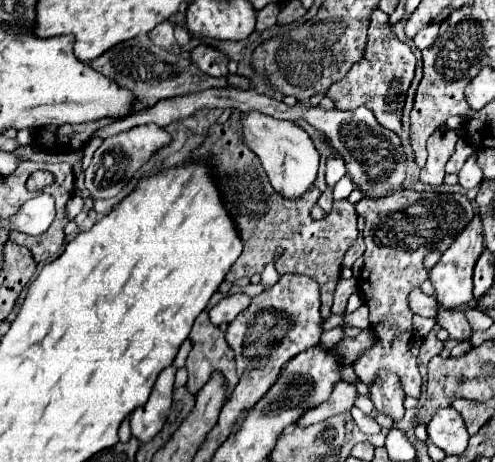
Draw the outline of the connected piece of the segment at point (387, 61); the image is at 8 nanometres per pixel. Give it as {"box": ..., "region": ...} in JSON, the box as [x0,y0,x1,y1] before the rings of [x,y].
{"box":[326,9,416,133],"region":[[[376,9],[370,19],[364,57],[356,65],[352,65],[348,75],[336,81],[336,85],[332,85],[326,95],[334,101],[336,109],[356,109],[360,105],[368,107],[382,127],[398,133],[402,129],[400,115],[404,107],[406,89],[410,87],[410,81],[414,77],[414,67],[416,67],[416,59],[410,47],[392,35],[392,27],[388,25],[388,15]]]}

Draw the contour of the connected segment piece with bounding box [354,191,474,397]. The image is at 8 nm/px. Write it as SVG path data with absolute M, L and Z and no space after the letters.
M396 191L392 197L370 199L362 197L356 203L356 213L364 217L364 241L366 265L362 269L360 291L366 305L370 307L370 327L374 331L374 343L370 349L360 353L354 361L354 371L358 379L366 385L376 377L376 369L392 369L400 381L402 389L410 397L420 397L420 373L418 363L412 359L410 341L414 337L412 311L408 311L408 293L412 287L424 283L428 273L424 269L424 255L434 249L448 249L456 233L468 225L474 217L472 203L460 195L440 195L440 193L418 193L418 191Z

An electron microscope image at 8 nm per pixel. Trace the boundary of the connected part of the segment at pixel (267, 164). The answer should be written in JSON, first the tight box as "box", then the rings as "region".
{"box":[240,111,320,199],"region":[[[258,111],[242,113],[240,125],[242,125],[244,145],[256,153],[256,157],[260,159],[262,167],[268,173],[272,187],[288,199],[302,197],[302,193],[306,193],[308,187],[316,179],[318,159],[320,159],[318,151],[314,147],[314,141],[308,137],[308,133],[298,123],[280,121],[280,119],[274,119],[270,115],[258,113]]]}

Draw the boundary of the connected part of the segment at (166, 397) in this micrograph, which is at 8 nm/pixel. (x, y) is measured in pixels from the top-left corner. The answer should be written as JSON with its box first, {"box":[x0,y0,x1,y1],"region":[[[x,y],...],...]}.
{"box":[130,365,176,443],"region":[[[172,365],[166,367],[156,379],[148,403],[144,407],[138,407],[130,415],[132,435],[138,441],[142,441],[142,443],[152,441],[160,433],[160,429],[164,427],[168,413],[170,413],[170,405],[172,405],[174,375],[176,375],[176,369]]]}

